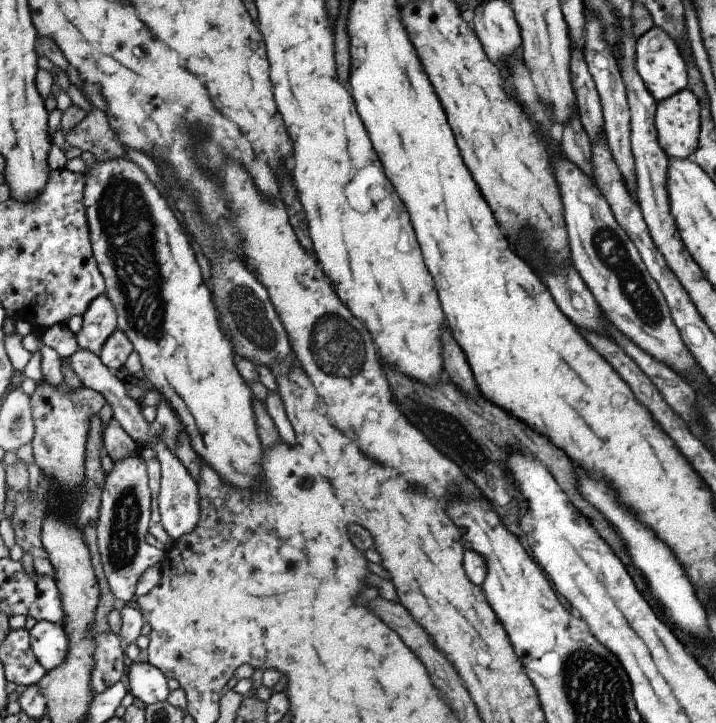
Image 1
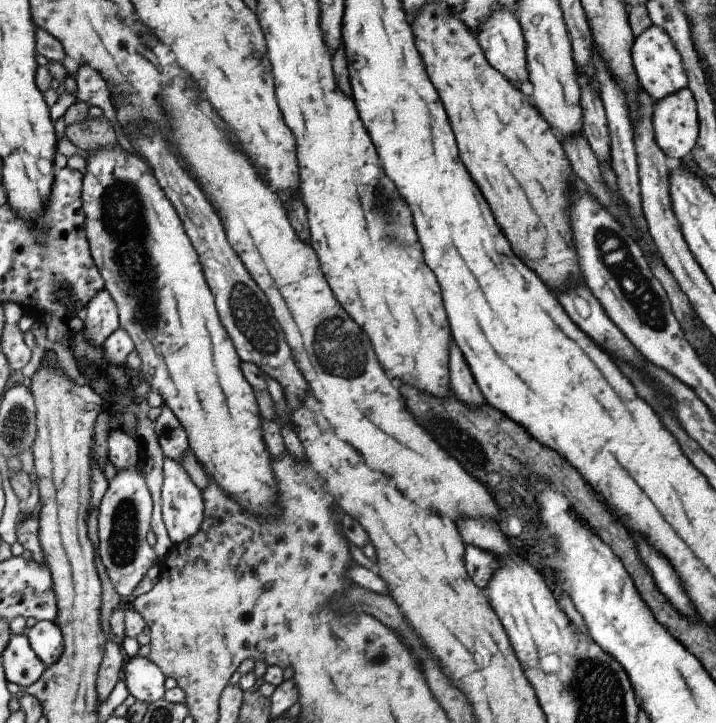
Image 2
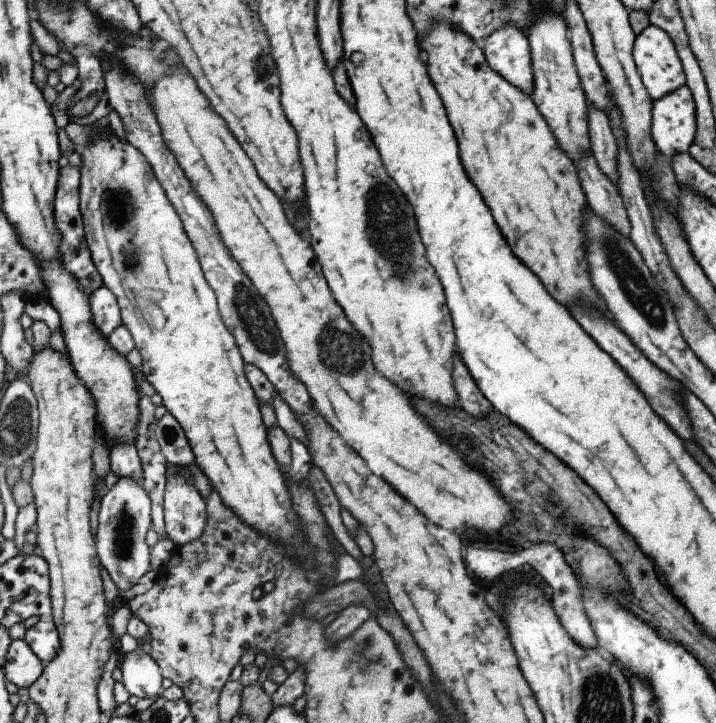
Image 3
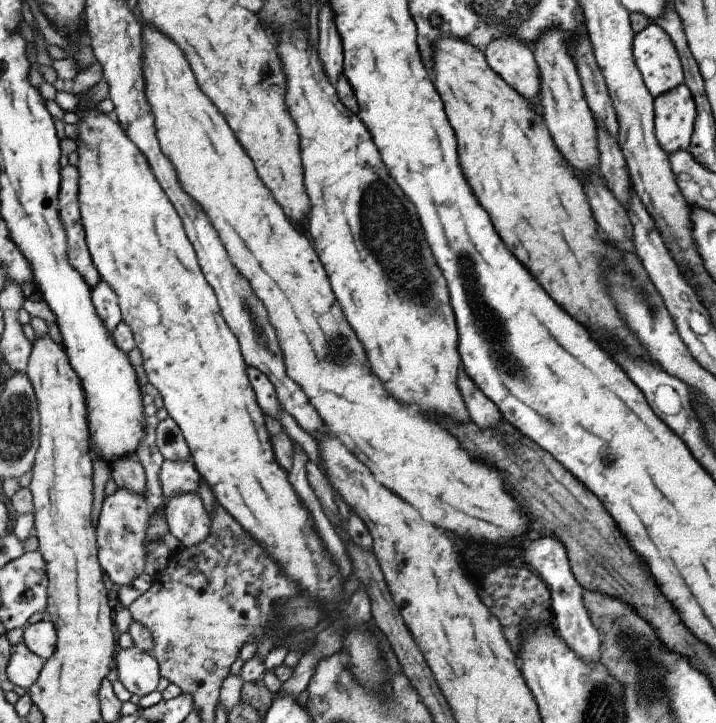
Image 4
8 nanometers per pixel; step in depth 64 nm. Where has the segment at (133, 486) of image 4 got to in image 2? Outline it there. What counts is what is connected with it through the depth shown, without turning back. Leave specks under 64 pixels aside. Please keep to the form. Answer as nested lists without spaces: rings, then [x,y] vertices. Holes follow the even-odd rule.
[[[111,426],[111,432],[109,432],[109,460],[117,468],[117,472],[137,468],[141,464],[139,442],[131,434],[127,434],[123,428]]]

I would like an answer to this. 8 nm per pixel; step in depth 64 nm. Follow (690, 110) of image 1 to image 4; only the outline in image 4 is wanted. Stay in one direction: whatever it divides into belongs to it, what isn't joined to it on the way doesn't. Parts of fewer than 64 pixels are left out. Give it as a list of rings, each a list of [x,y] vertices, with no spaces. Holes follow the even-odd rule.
[[[681,84],[663,96],[653,100],[655,110],[655,138],[659,146],[673,154],[677,150],[687,150],[693,136],[695,126],[695,100],[691,90]]]

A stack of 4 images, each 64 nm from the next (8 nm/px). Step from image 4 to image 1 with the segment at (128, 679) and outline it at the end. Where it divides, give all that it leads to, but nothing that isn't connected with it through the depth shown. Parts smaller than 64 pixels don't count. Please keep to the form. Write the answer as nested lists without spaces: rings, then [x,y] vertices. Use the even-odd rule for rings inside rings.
[[[133,662],[127,666],[129,686],[135,700],[143,700],[147,706],[153,706],[157,702],[167,702],[171,692],[167,674],[153,666],[151,662]]]

